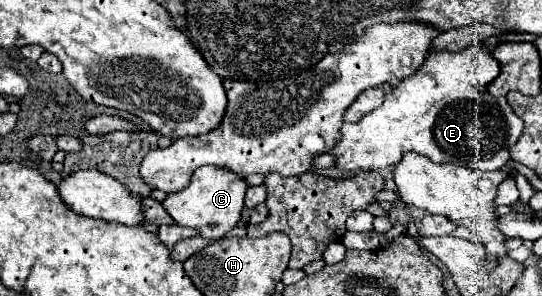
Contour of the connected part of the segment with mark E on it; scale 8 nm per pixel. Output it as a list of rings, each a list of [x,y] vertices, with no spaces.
[[[474,43],[462,53],[440,51],[428,55],[422,69],[402,79],[402,83],[386,95],[378,109],[364,115],[358,123],[342,125],[342,139],[334,145],[334,149],[330,149],[334,167],[342,171],[380,171],[398,165],[404,153],[414,151],[430,157],[434,163],[456,163],[482,171],[500,169],[510,159],[510,147],[522,135],[524,125],[522,119],[512,113],[506,97],[492,97],[488,93],[488,85],[498,77],[498,73],[498,63],[490,57],[490,51],[482,43]]]

